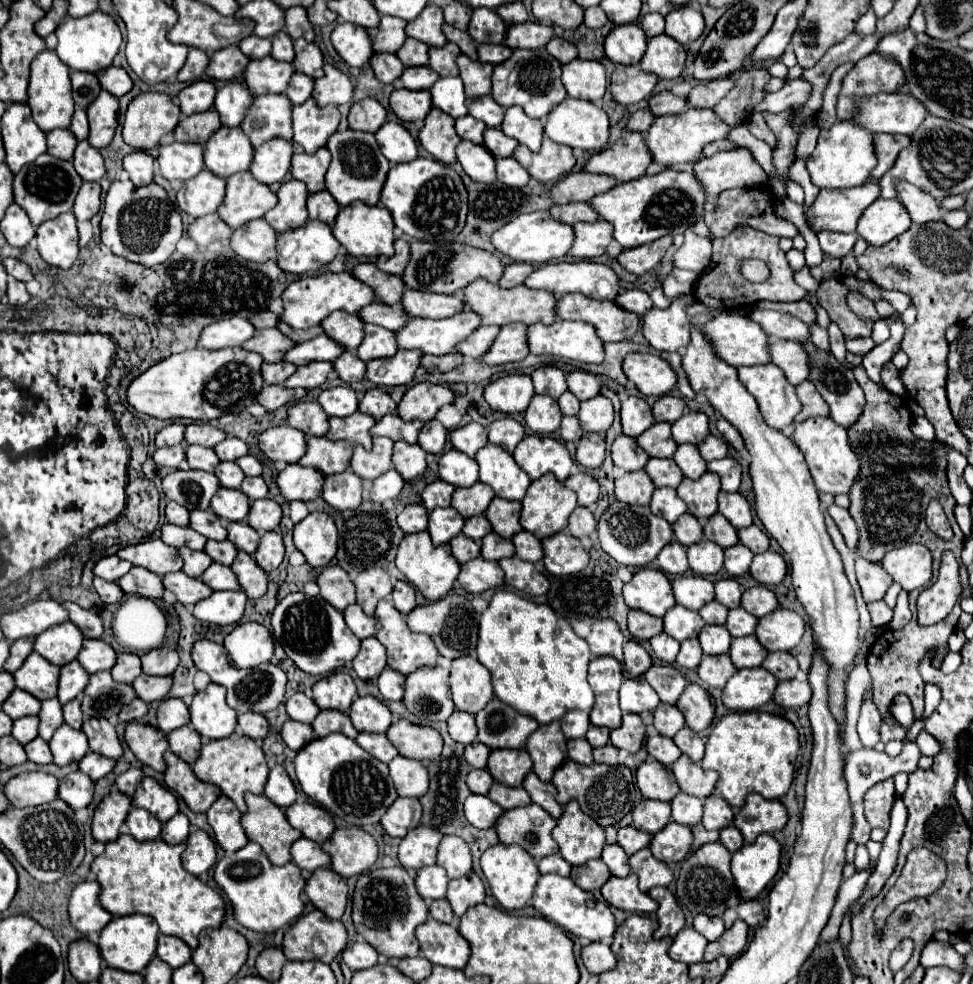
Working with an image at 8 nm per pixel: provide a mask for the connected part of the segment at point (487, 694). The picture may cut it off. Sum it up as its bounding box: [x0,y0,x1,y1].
[450,656,494,714]

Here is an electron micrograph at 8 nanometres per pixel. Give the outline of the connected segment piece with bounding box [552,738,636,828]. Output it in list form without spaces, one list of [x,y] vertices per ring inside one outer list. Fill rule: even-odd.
[[[568,740],[568,758],[552,776],[552,784],[556,786],[558,794],[556,800],[560,806],[566,806],[566,802],[576,800],[580,804],[580,810],[594,818],[600,826],[612,826],[618,824],[634,806],[636,786],[634,776],[628,766],[606,766],[606,764],[592,764],[592,746],[584,740]],[[586,764],[586,766],[582,766]],[[590,764],[590,766],[588,766]]]

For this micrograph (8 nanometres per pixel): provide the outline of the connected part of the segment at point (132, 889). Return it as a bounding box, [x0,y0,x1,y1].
[92,834,226,950]

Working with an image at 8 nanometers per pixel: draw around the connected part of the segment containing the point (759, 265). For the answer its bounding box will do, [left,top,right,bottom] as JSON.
[742,260,768,282]

